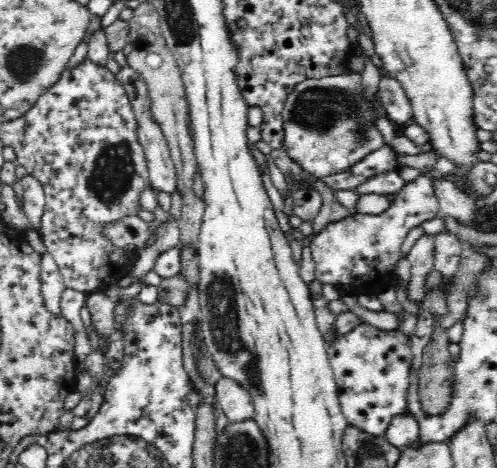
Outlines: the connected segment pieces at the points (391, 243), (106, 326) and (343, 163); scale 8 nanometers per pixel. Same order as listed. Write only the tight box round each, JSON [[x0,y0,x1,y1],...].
[[309,175,439,294],[85,292,118,339],[281,70,386,177]]

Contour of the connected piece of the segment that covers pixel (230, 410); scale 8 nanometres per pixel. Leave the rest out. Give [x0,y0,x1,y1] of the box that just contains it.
[215,378,255,423]

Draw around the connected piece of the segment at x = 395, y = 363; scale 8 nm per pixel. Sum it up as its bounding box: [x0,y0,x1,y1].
[327,322,414,440]

